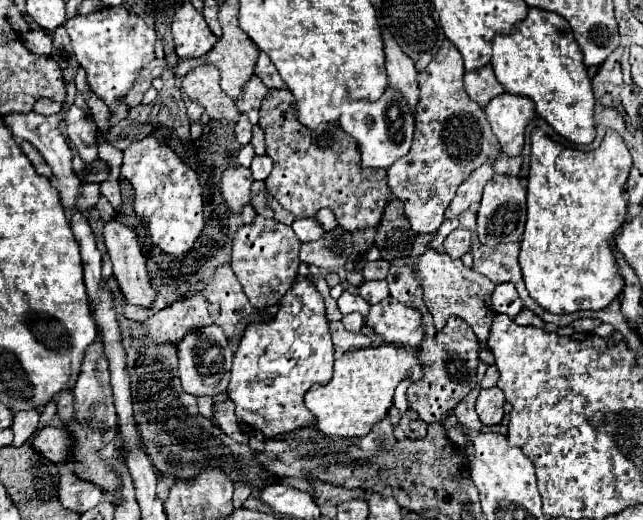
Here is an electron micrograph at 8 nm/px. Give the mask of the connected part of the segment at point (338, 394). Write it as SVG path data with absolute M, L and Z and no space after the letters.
M393 346L349 350L335 360L333 378L327 384L313 384L309 388L305 394L305 406L313 412L319 430L325 436L361 438L369 432L377 418L387 414L393 404L393 392L407 374L411 380L421 378L421 366L415 358L415 352L411 354Z

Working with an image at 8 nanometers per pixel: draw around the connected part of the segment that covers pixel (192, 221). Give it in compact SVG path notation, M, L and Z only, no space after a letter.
M149 135L123 150L121 176L135 188L135 214L147 226L153 244L177 258L189 252L205 226L203 196L197 174L181 162L167 143Z

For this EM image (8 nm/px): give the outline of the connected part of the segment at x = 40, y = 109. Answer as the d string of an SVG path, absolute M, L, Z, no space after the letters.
M39 98L39 100L35 102L35 106L33 106L33 110L35 110L37 114L43 114L43 116L47 116L47 114L57 114L61 108L63 108L63 104L53 102L53 100L49 100L49 98Z

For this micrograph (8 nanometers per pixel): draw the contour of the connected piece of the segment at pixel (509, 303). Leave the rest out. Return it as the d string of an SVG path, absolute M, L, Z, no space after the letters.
M509 282L495 286L495 290L491 294L491 304L493 304L495 312L503 312L509 318L515 318L523 310L523 304L521 304L521 298L519 298L515 286Z

